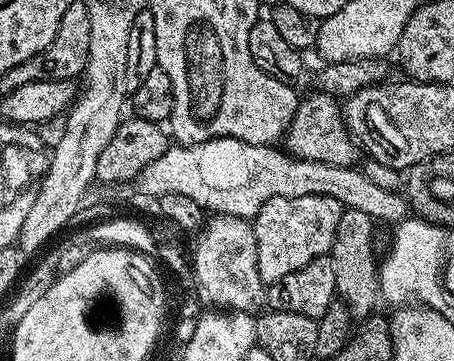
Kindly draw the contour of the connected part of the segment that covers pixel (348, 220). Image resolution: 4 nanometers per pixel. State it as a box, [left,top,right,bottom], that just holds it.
[329,208,380,319]

